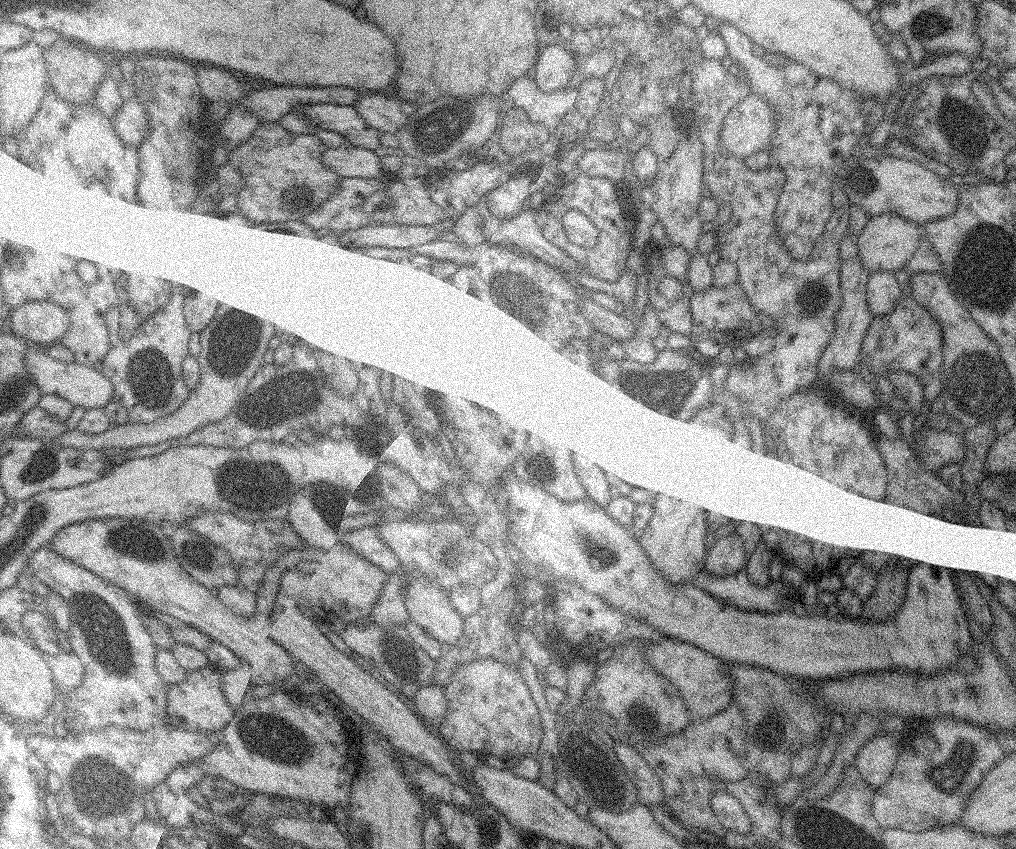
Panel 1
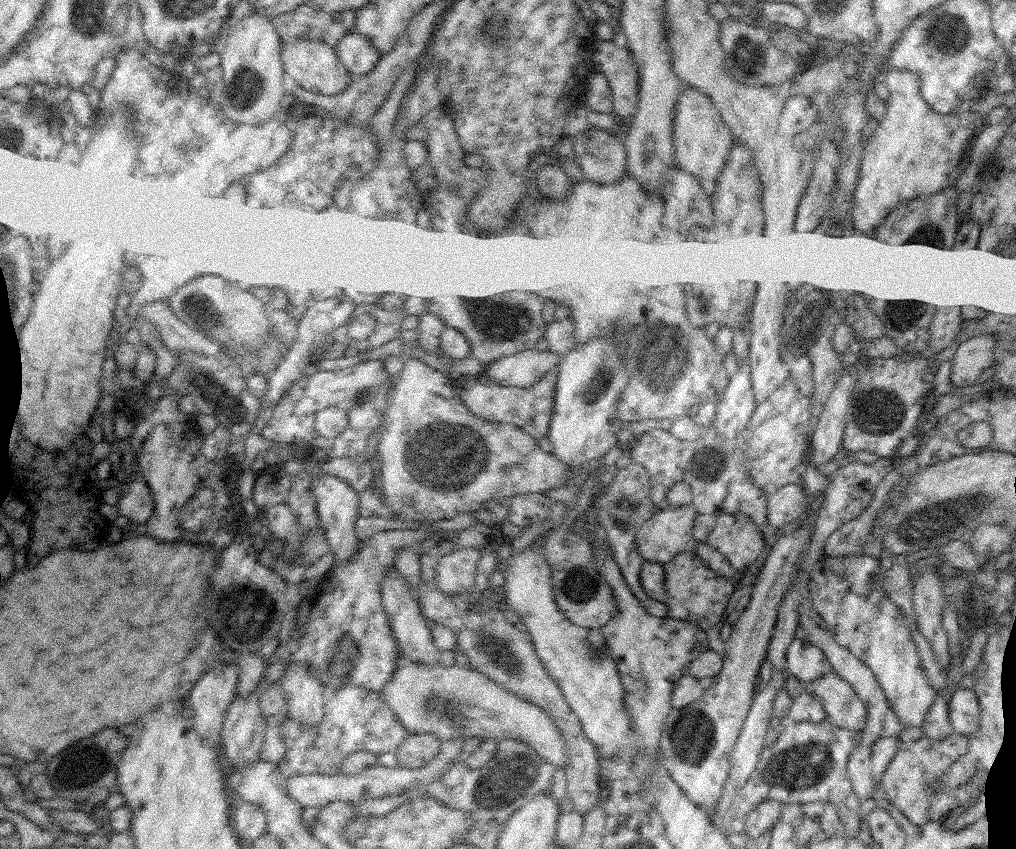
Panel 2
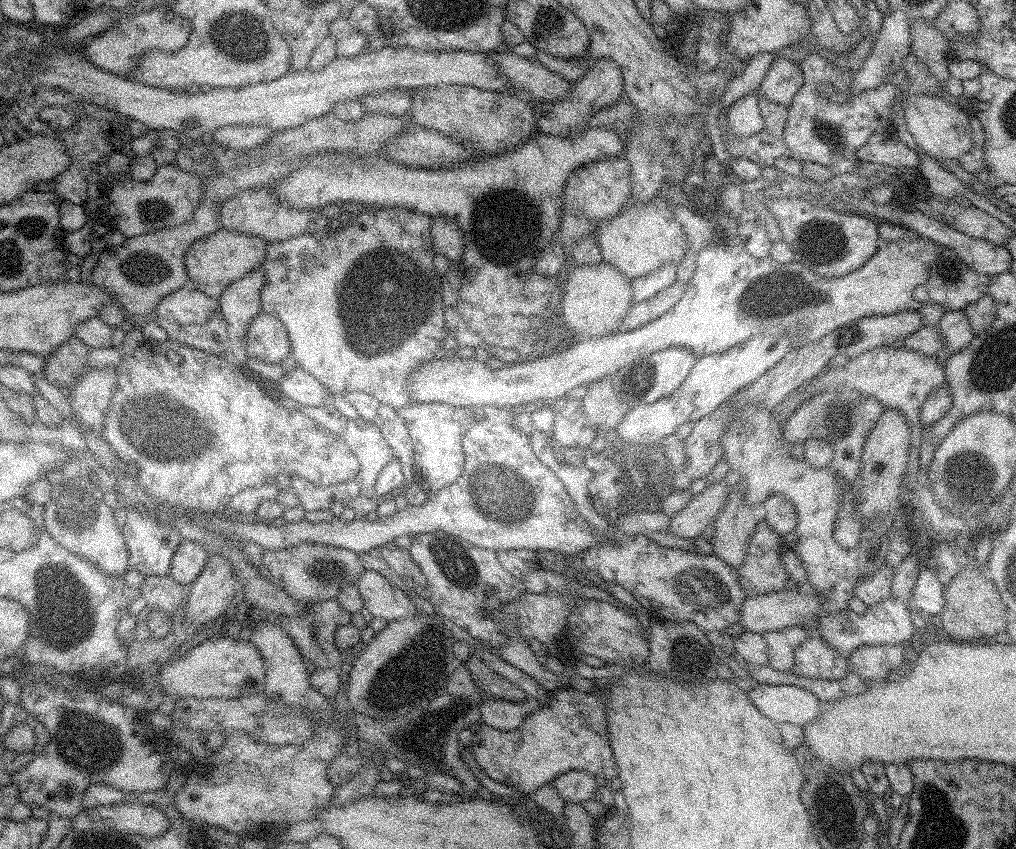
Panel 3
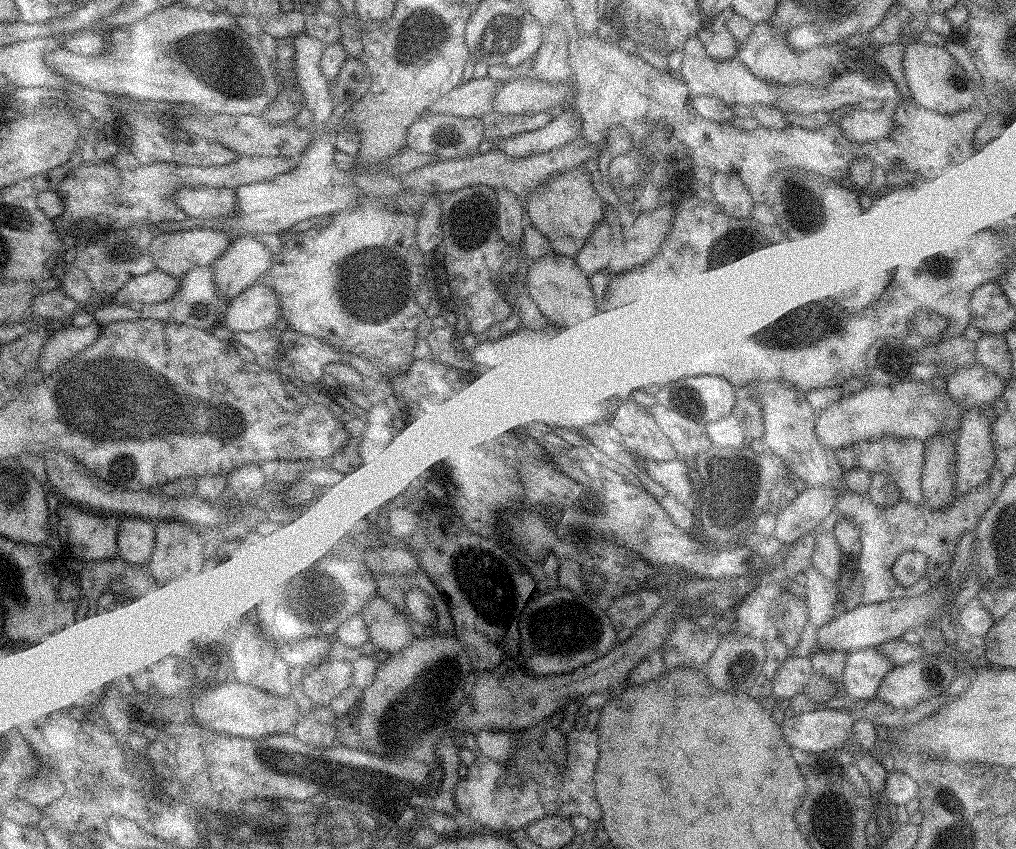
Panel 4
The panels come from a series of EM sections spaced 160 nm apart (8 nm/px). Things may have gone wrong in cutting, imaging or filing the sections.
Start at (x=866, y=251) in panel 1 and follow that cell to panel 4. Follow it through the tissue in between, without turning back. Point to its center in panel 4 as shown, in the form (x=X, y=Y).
(x=178, y=559)

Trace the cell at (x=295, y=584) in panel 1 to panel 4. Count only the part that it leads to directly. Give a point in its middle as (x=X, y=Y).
(x=565, y=208)

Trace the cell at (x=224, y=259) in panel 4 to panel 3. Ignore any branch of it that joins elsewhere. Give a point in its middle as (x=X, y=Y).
(x=242, y=301)

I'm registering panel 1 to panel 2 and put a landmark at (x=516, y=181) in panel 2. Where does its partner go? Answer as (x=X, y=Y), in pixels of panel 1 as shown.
(x=732, y=429)

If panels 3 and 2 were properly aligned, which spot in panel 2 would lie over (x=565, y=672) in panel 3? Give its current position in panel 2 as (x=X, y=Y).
(x=248, y=488)

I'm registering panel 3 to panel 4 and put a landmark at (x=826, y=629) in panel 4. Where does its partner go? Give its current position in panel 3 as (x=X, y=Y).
(x=768, y=605)

